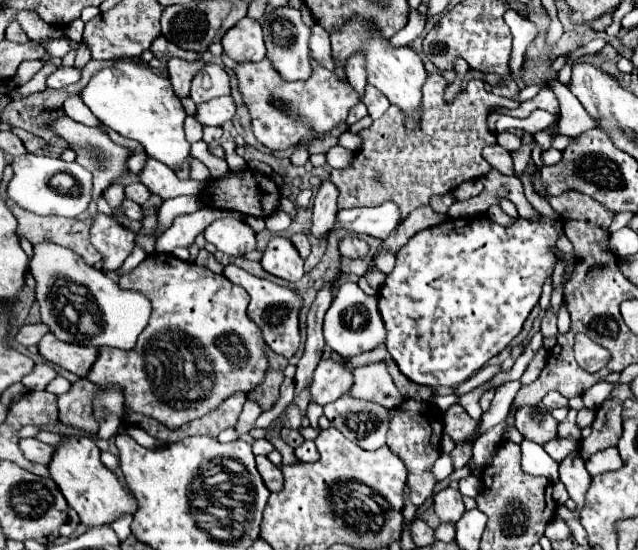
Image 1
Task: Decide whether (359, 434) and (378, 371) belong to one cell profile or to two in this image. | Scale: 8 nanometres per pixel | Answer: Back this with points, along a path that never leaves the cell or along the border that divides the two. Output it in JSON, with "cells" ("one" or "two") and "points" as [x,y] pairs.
{"cells":"two","points":[[348,394],[351,397],[363,401],[370,401],[371,403],[385,405],[388,410]]}

